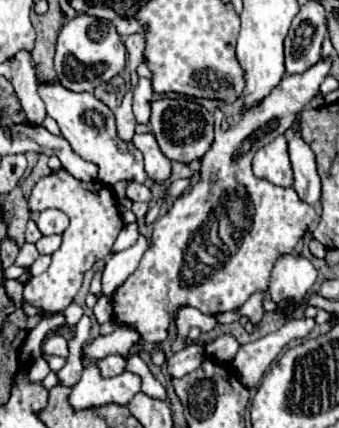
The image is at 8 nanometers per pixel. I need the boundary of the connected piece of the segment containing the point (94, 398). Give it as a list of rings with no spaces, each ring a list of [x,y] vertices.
[[[86,361],[82,379],[70,391],[68,403],[76,411],[104,407],[110,403],[128,405],[138,391],[140,391],[140,377],[136,373],[124,371],[118,377],[104,379],[96,367],[96,361]]]

